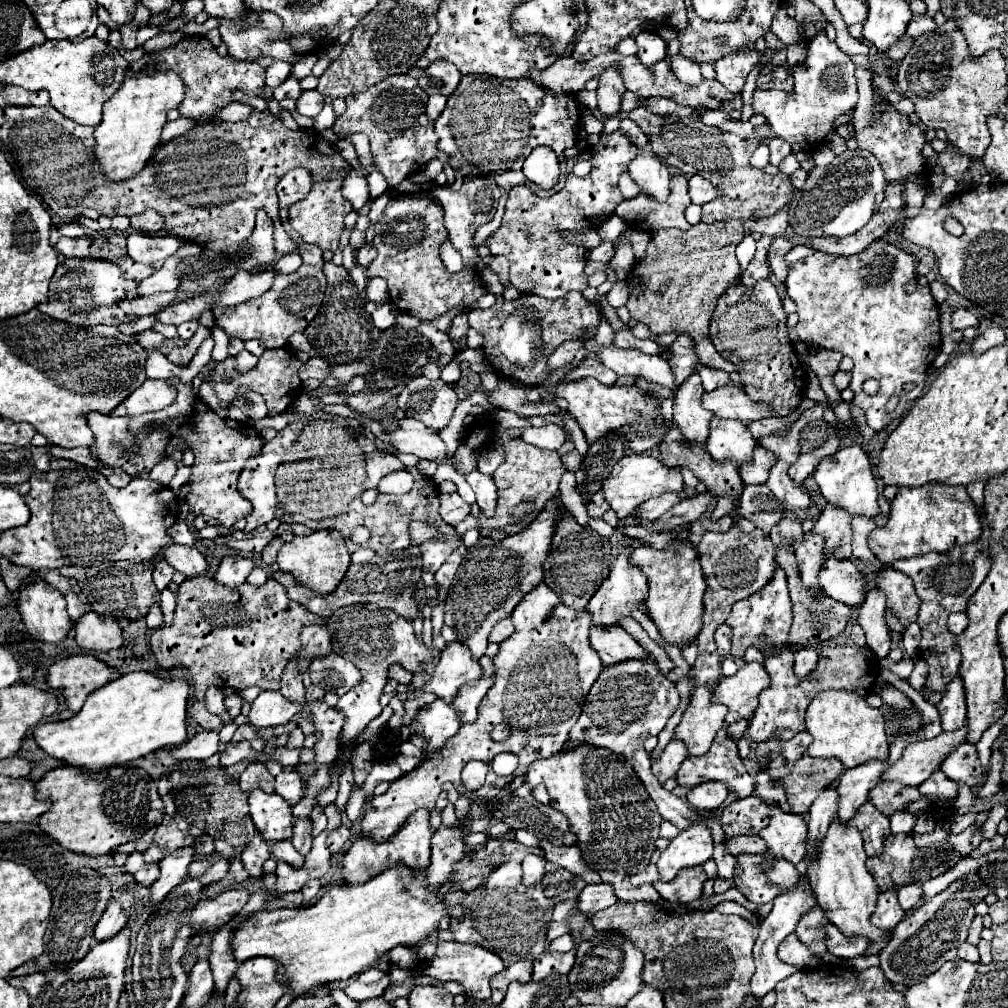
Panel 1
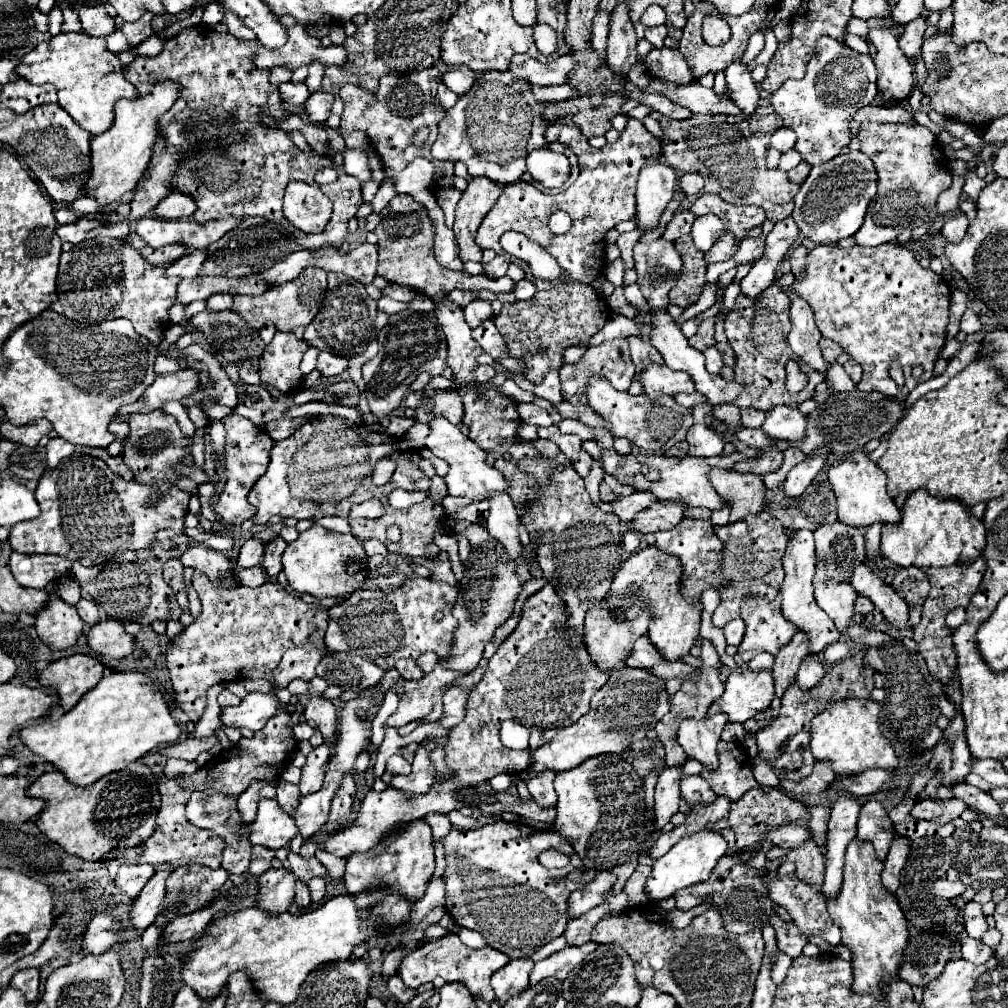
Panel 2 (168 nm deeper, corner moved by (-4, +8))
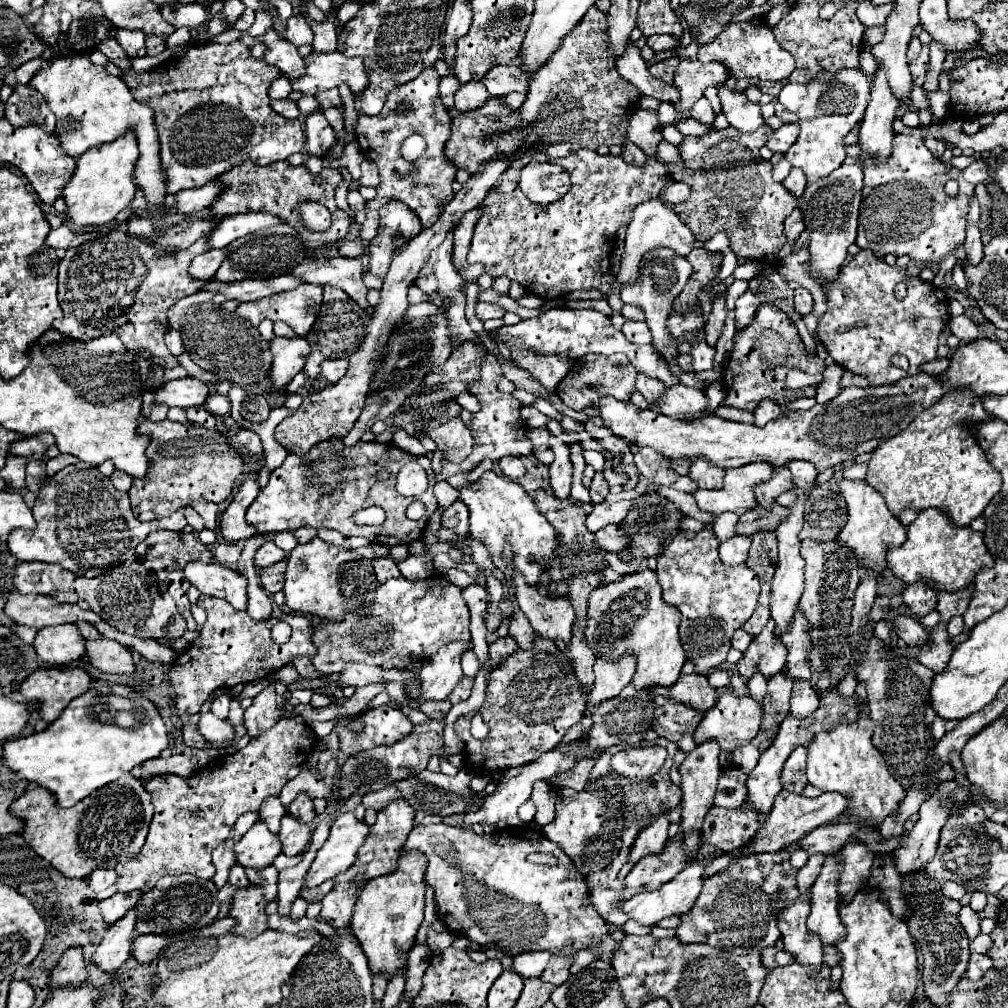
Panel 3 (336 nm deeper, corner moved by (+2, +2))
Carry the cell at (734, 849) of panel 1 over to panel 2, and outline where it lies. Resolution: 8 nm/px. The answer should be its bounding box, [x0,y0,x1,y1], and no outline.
[767,824,811,848]

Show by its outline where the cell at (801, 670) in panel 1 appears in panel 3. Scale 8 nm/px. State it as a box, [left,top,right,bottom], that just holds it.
[791,680,819,718]

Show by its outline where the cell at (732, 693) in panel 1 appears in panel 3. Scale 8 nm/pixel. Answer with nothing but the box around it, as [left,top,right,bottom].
[695,690,763,752]

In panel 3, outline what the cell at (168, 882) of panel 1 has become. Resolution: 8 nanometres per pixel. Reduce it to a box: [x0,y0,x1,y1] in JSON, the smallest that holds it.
[93,906,139,972]

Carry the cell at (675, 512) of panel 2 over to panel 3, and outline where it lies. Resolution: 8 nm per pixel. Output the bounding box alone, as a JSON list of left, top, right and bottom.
[595,524,631,552]

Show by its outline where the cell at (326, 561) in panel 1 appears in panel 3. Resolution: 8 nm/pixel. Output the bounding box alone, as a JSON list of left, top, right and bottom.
[283,538,379,622]

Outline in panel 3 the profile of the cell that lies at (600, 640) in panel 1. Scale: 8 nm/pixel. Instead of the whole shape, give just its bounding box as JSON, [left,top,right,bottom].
[651,674,717,712]

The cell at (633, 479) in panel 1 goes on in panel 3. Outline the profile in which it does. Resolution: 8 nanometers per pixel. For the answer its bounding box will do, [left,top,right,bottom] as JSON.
[693,462,773,516]

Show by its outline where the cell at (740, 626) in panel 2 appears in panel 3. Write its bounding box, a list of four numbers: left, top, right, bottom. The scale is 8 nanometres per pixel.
[731,630,753,652]

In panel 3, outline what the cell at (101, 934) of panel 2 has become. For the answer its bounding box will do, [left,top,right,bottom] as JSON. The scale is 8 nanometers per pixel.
[51,946,87,986]

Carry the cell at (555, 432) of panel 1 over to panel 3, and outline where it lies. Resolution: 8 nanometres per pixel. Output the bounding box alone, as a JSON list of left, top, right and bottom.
[549,442,573,498]

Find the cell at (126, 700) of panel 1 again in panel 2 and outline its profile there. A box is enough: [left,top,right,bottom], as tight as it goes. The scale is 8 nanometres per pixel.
[19,670,181,786]

